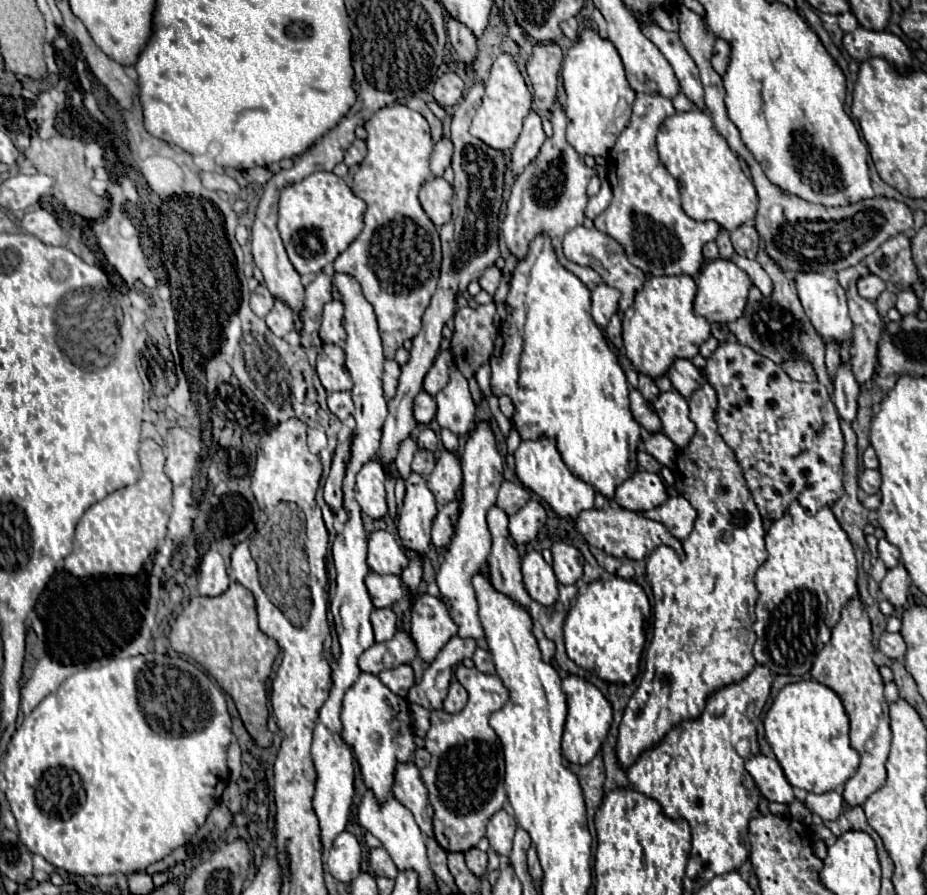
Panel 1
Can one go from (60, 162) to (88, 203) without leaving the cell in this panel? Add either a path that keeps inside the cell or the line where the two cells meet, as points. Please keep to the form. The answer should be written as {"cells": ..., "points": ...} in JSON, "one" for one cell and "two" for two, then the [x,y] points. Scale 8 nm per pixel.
{"cells":"one","points":[[71,182]]}

